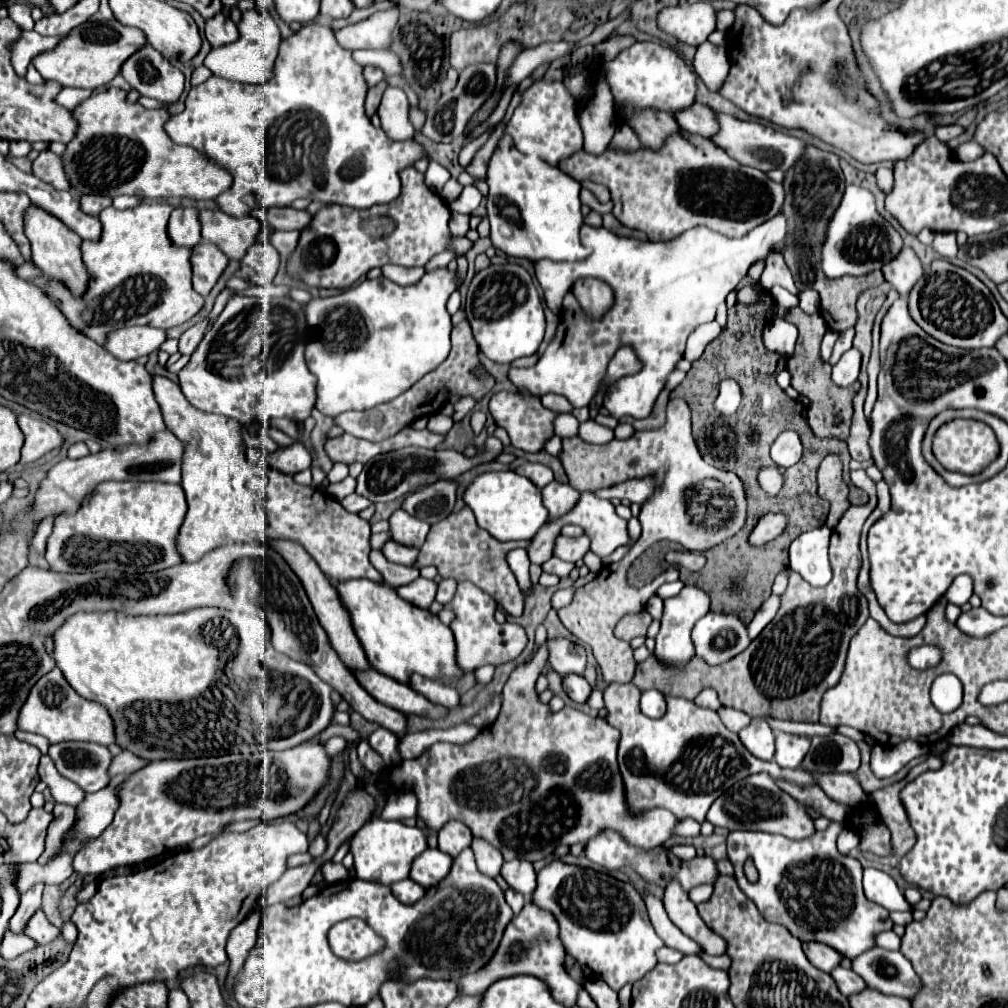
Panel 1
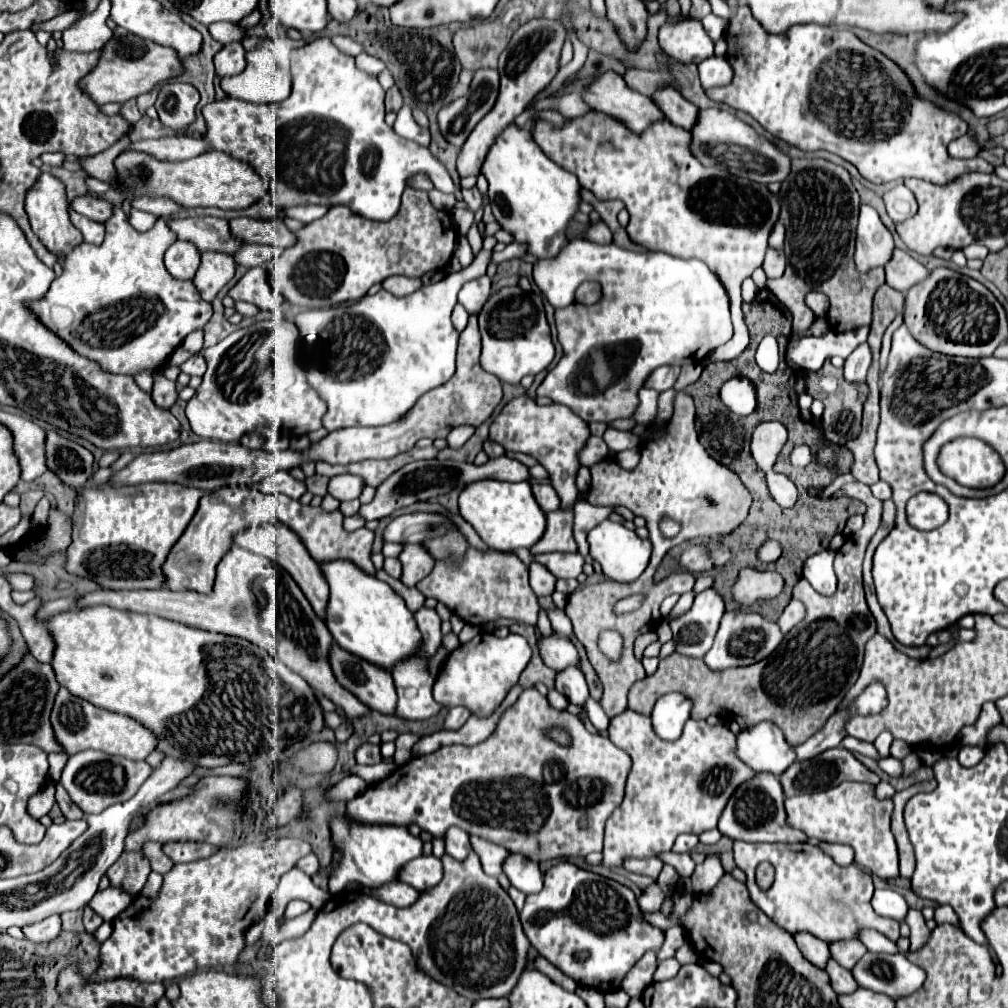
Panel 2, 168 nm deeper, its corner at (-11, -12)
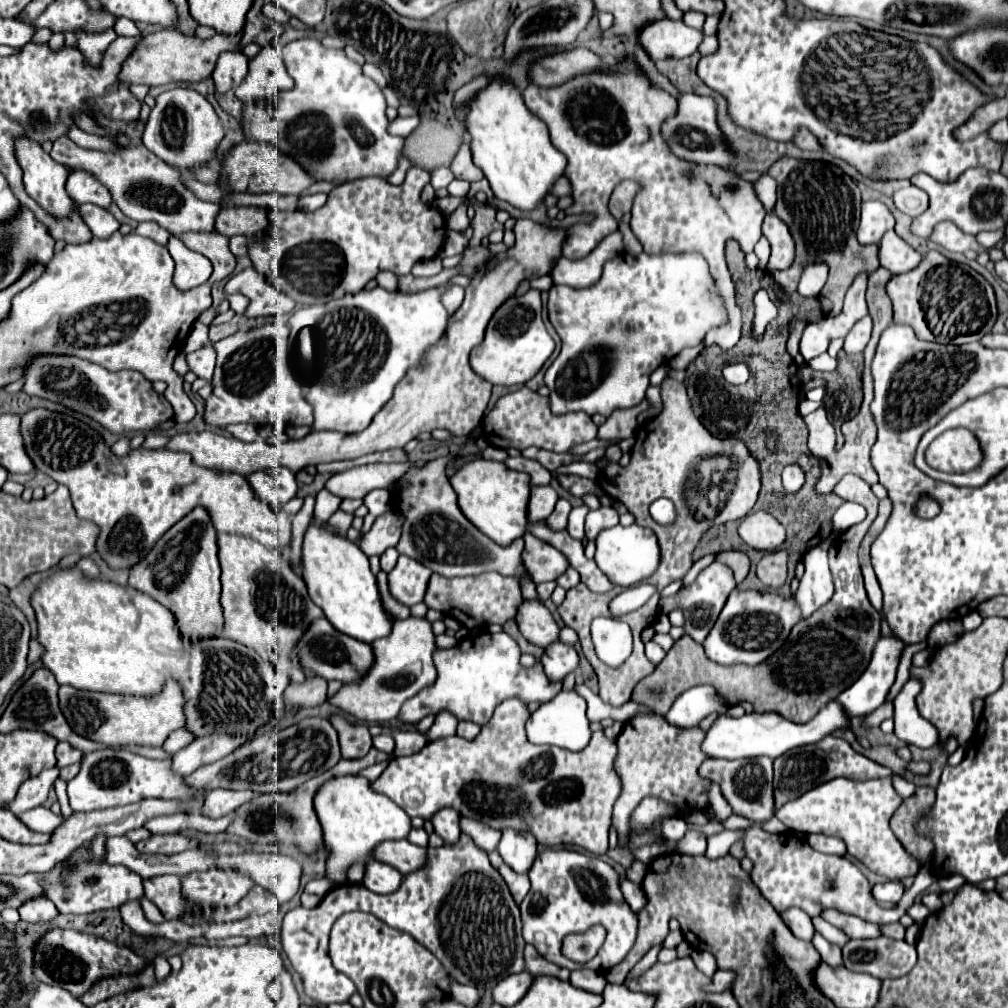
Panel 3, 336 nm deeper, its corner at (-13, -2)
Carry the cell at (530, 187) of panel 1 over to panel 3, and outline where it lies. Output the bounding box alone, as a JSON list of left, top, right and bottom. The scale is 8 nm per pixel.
[466,80,566,212]

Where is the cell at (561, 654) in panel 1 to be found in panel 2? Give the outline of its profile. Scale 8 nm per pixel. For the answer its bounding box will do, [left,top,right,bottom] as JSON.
[538,632,578,672]

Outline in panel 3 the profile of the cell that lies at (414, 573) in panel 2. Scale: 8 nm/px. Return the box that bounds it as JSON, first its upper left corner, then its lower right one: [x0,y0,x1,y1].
[388,554,432,606]

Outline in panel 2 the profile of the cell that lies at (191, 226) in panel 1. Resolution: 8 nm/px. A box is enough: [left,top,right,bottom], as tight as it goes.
[166,240,200,280]

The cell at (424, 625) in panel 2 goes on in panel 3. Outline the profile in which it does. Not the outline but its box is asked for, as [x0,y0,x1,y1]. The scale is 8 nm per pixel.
[328,616,436,724]

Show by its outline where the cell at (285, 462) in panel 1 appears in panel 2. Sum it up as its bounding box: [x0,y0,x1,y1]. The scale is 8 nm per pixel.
[253,472,306,500]

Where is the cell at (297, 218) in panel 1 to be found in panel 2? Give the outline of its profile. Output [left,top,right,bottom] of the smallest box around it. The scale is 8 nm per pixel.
[230,218,296,248]

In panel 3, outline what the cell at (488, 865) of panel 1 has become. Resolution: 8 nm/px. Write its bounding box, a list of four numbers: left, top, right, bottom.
[460,818,502,852]

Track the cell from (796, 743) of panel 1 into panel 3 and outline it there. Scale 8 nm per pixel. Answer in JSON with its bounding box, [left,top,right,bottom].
[836,638,904,720]

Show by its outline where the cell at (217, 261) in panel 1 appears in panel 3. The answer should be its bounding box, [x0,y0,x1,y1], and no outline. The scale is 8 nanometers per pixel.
[192,232,236,284]

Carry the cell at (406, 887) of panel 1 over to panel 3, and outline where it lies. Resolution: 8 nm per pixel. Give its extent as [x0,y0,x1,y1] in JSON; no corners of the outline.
[362,860,404,894]

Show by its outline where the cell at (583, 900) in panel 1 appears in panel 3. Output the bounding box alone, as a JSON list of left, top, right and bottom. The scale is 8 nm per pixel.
[520,850,638,974]

